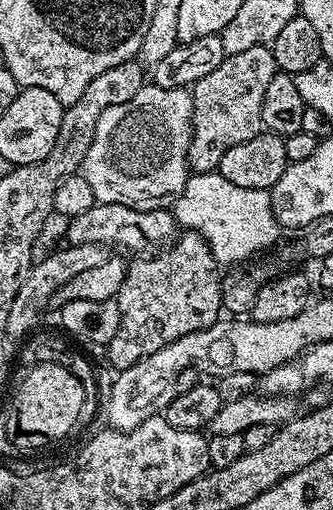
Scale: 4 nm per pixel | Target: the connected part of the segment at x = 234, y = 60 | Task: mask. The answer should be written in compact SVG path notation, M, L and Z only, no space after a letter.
M270 45L248 48L246 52L228 54L209 76L201 76L191 90L193 120L187 165L196 174L218 171L221 156L233 144L245 144L253 136L264 133L261 104L265 101L269 80L277 72Z

